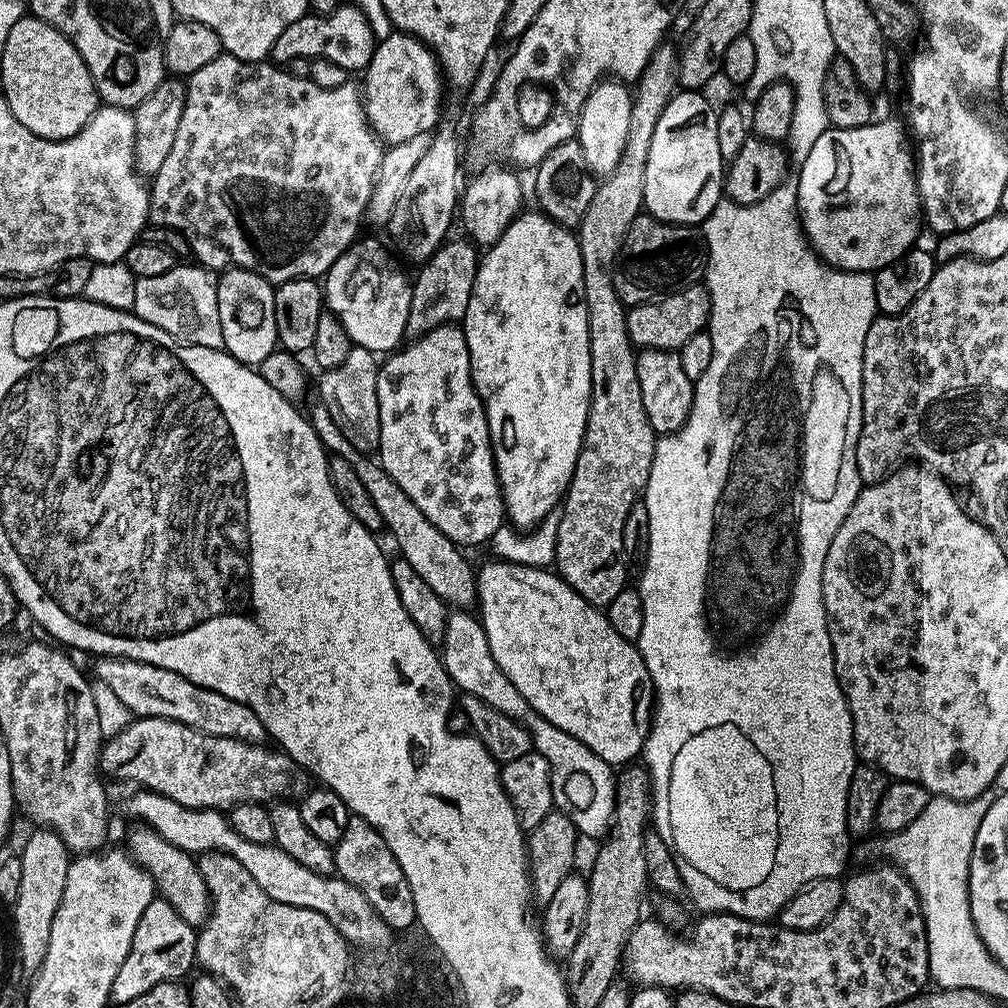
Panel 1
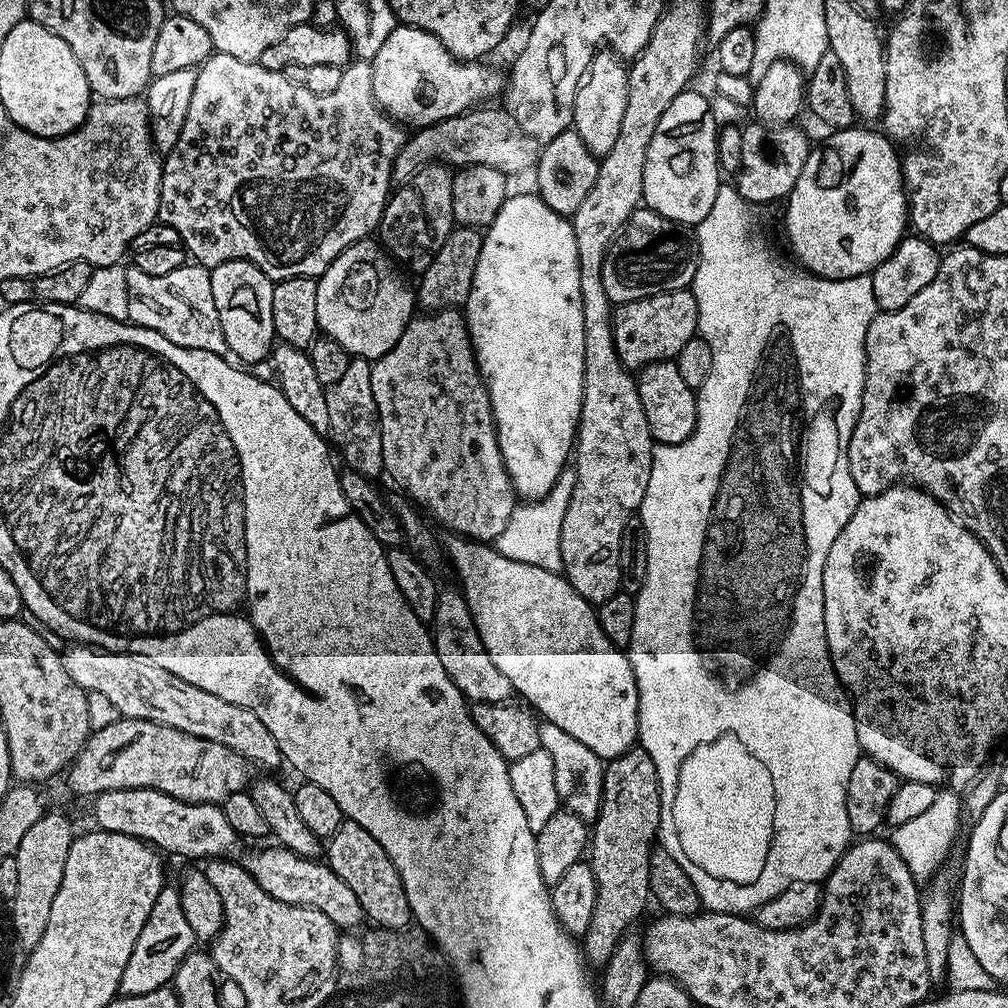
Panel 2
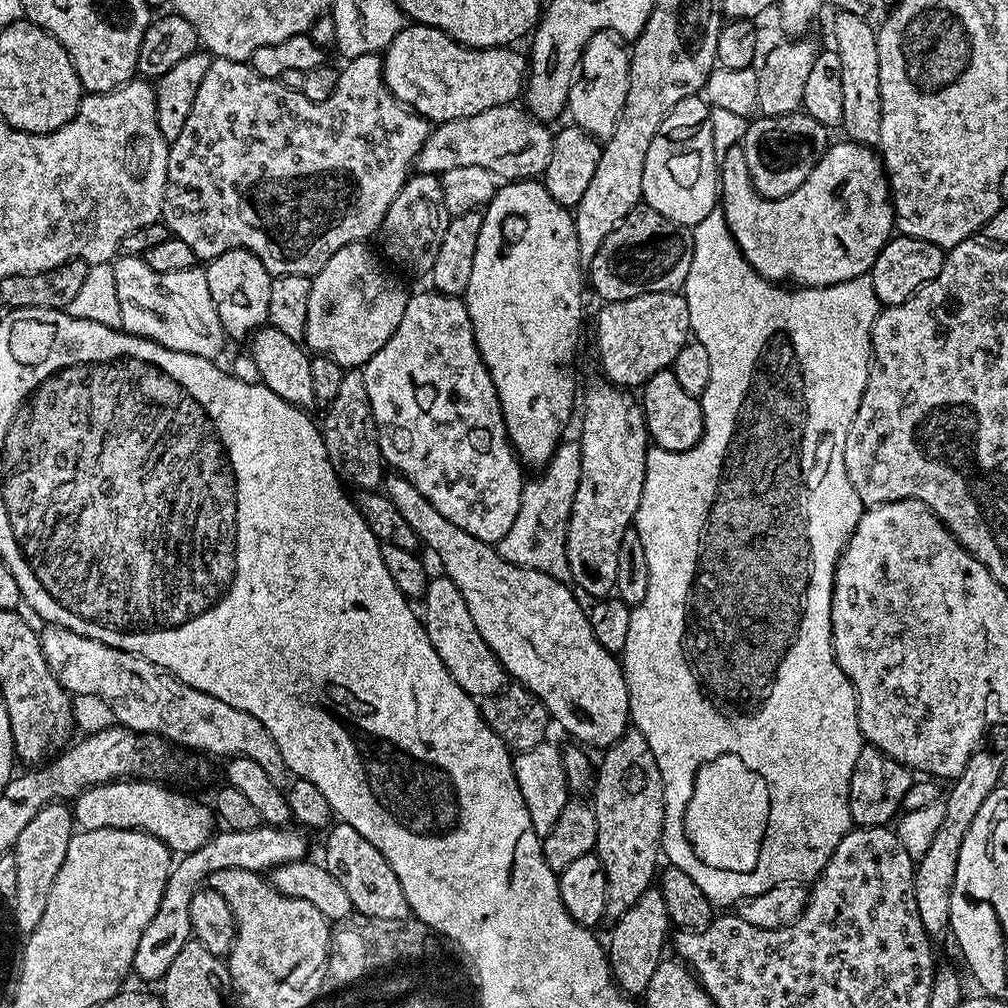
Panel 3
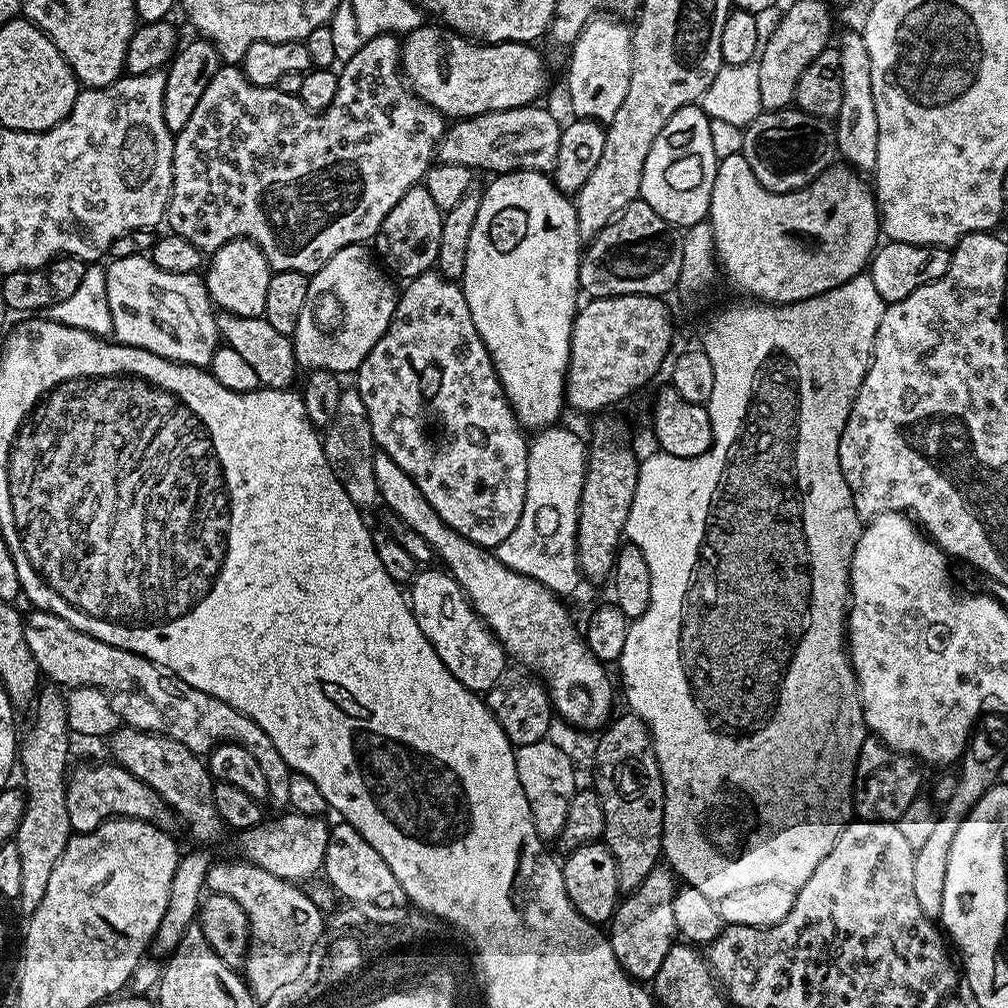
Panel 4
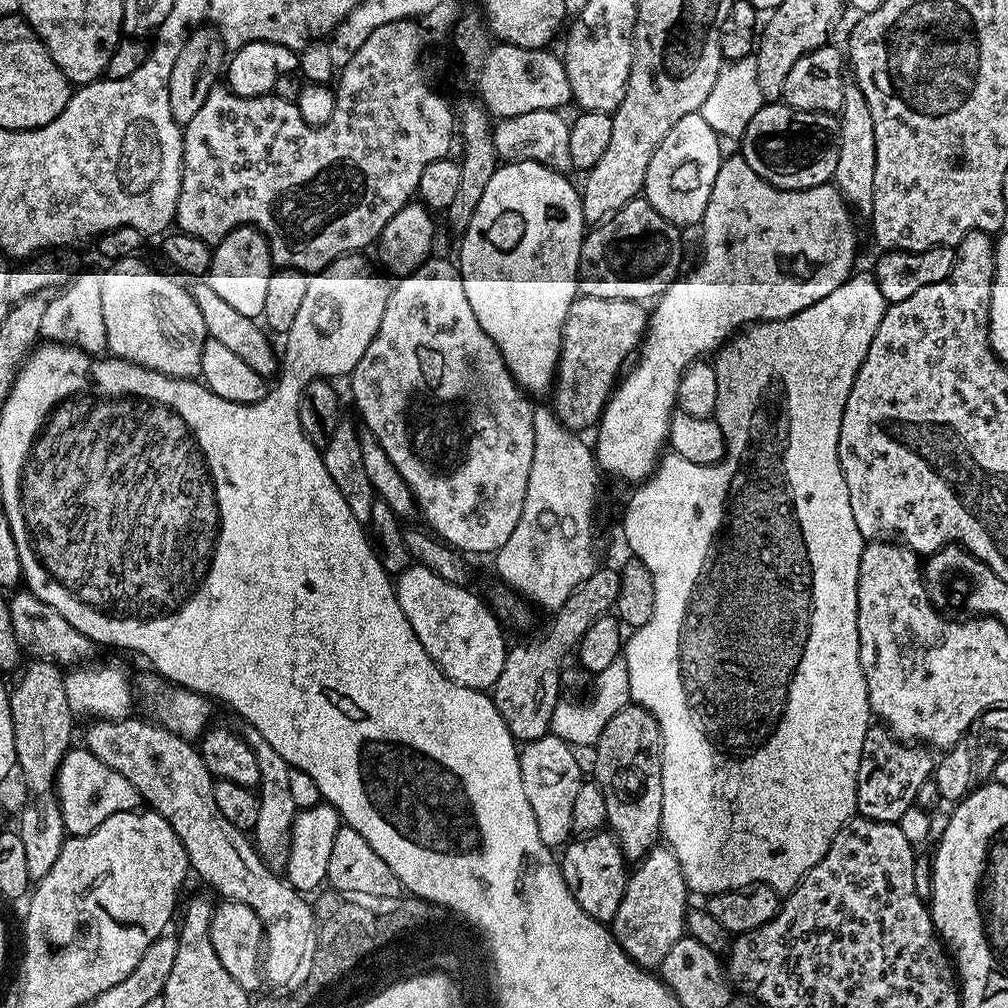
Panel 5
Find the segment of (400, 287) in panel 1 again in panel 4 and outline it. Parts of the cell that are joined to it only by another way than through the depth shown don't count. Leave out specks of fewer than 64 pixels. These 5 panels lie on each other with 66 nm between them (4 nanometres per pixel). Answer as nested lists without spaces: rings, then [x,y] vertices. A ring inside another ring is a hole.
[[[364,244],[346,246],[342,250],[338,250],[338,254],[334,254],[334,258],[330,258],[330,262],[326,262],[326,266],[311,273],[306,290],[306,302],[302,306],[302,333],[304,332],[304,336],[297,335],[294,340],[296,363],[301,369],[325,368],[326,371],[337,374],[345,374],[344,372],[348,371],[351,373],[353,370],[359,369],[366,354],[370,354],[370,350],[374,350],[378,338],[382,338],[382,334],[386,334],[396,309],[398,288],[388,281],[389,273],[377,263],[373,253],[371,251],[368,253],[366,249]]]

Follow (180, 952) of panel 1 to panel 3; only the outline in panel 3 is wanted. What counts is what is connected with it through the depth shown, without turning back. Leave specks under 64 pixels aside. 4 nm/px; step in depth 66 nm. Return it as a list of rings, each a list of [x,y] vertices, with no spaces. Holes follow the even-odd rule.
[[[261,824],[254,830],[217,831],[198,850],[181,855],[168,873],[166,890],[162,890],[162,902],[158,902],[158,914],[150,918],[150,926],[142,934],[142,942],[138,942],[138,950],[134,954],[132,972],[144,980],[163,981],[166,970],[170,970],[170,962],[174,962],[178,950],[193,939],[190,926],[190,902],[194,894],[207,881],[213,872],[223,868],[249,868],[261,874],[282,866],[286,862],[305,859],[309,855],[308,840],[305,833],[296,826],[277,826]]]

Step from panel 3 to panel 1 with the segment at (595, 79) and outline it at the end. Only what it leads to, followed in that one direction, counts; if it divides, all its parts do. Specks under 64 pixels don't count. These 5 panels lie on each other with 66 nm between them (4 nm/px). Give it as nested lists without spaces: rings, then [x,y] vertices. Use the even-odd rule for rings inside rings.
[[[605,78],[592,87],[582,106],[575,139],[581,144],[582,158],[593,177],[606,177],[612,173],[614,166],[618,166],[618,158],[626,148],[626,134],[630,134],[632,97],[633,93],[625,81]]]

